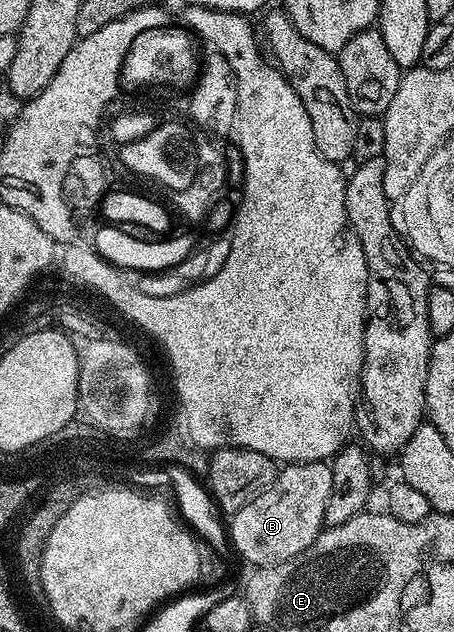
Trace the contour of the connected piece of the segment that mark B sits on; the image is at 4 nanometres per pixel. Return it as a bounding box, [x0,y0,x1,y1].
[229,462,333,568]

